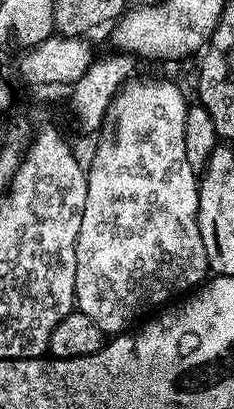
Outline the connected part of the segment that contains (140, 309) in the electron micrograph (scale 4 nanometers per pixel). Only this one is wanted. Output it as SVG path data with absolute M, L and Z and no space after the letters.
M135 80L125 83L117 92L116 99L113 100L110 109L111 119L113 121L116 119L116 129L113 130L112 136L106 137L97 146L96 153L92 156L92 165L90 163L87 165L86 210L82 210L82 230L78 230L78 242L76 243L76 308L82 314L86 314L86 318L94 318L96 325L105 334L120 334L131 329L141 317L153 311L151 308L155 304L164 306L173 298L180 298L191 293L197 286L205 283L210 272L206 258L206 246L202 246L202 234L198 234L198 222L196 221L198 176L193 172L190 162L186 162L185 118L189 101L184 100L183 90L168 80Z

